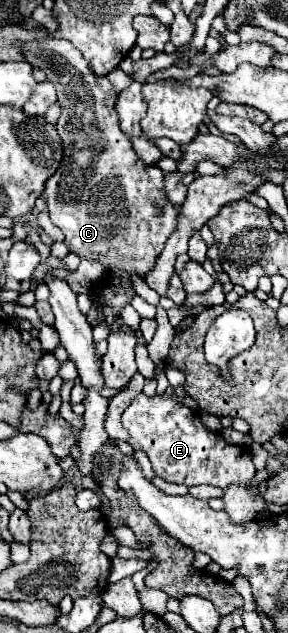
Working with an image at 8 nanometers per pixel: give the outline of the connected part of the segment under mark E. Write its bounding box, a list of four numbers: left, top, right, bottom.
[122,394,256,488]

